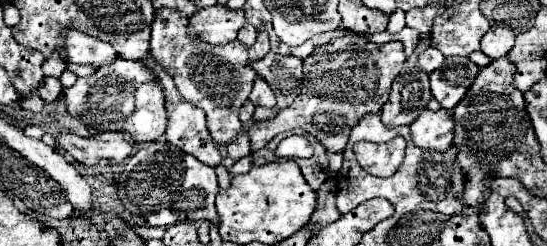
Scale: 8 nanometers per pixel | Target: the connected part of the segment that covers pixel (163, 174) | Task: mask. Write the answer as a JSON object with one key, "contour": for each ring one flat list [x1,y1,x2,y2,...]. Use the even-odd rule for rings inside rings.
{"contour":[[150,142,128,158,118,182,118,198,128,212,142,216,148,226,174,226,178,222,212,220,218,226,214,198,218,194,214,168,166,142]]}

